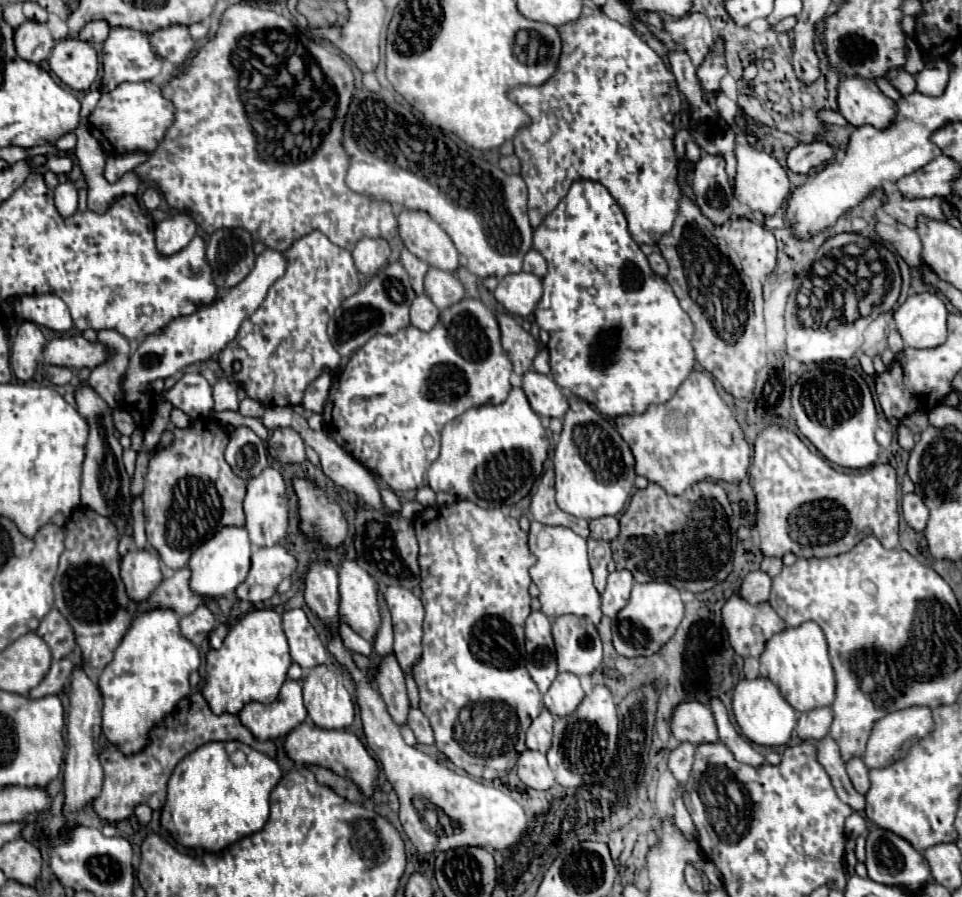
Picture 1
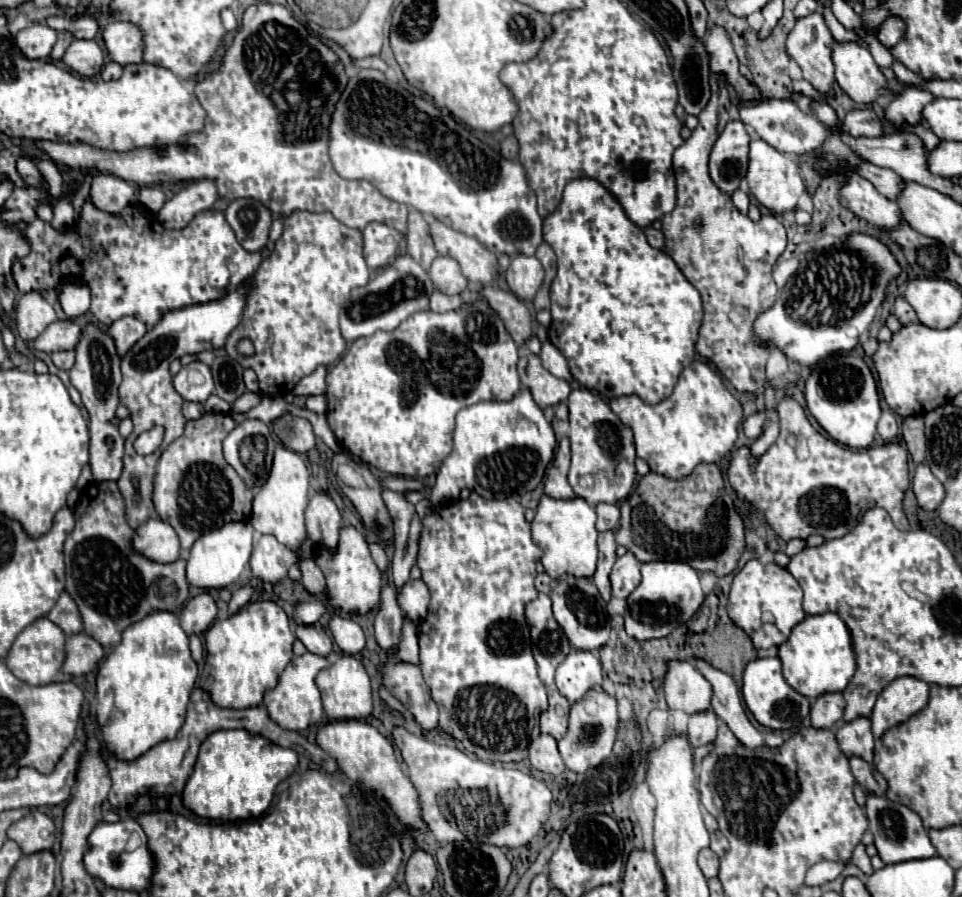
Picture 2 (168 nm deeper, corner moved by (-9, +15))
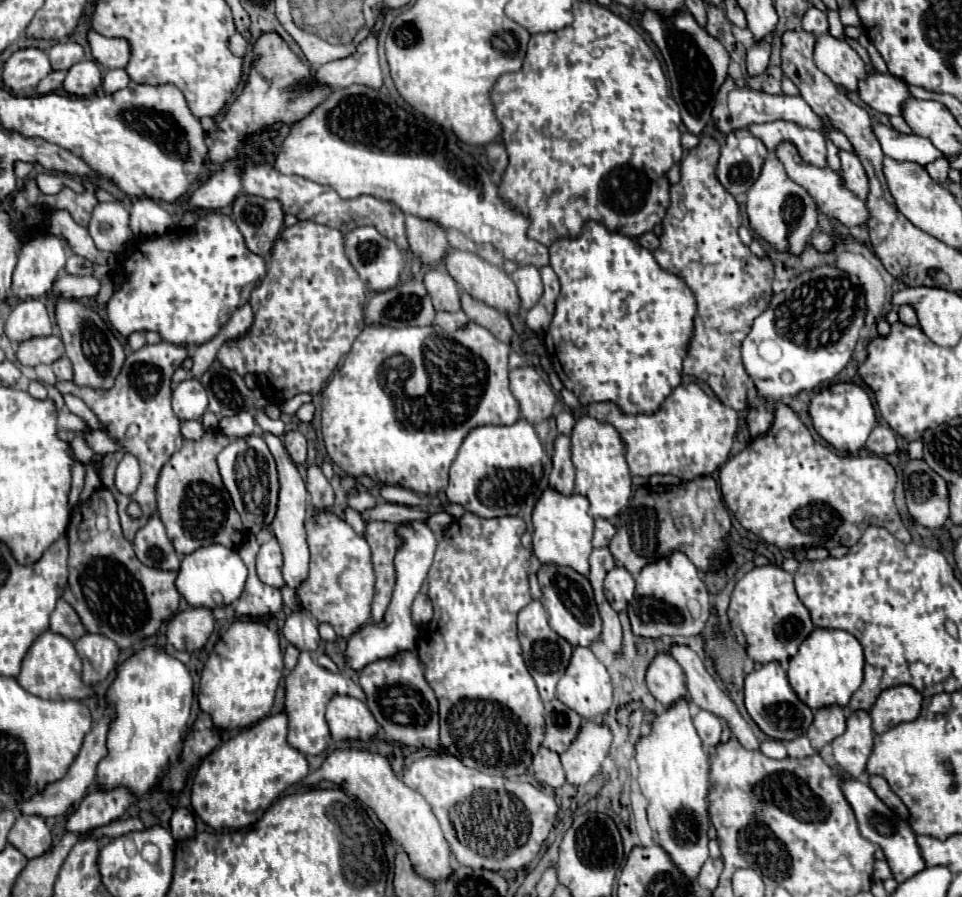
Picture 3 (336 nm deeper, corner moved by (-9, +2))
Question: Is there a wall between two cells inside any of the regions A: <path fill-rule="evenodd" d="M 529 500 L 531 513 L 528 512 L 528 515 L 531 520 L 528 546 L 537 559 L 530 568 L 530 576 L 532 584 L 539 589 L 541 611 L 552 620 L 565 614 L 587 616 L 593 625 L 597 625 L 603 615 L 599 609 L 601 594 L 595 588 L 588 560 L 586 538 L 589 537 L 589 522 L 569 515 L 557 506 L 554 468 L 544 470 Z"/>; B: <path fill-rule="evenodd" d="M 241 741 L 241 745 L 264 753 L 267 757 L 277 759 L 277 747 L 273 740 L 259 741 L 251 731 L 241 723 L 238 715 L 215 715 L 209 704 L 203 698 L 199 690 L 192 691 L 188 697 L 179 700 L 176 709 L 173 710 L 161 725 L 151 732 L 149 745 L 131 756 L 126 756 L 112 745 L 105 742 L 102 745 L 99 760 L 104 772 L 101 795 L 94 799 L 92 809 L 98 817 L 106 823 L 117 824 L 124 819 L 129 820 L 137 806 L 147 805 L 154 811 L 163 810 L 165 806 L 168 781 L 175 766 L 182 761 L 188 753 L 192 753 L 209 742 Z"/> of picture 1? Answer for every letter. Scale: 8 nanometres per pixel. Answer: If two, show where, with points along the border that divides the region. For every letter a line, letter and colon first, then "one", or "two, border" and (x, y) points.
A: two, border (531, 519), (546, 524), (568, 526), (585, 538)
B: one

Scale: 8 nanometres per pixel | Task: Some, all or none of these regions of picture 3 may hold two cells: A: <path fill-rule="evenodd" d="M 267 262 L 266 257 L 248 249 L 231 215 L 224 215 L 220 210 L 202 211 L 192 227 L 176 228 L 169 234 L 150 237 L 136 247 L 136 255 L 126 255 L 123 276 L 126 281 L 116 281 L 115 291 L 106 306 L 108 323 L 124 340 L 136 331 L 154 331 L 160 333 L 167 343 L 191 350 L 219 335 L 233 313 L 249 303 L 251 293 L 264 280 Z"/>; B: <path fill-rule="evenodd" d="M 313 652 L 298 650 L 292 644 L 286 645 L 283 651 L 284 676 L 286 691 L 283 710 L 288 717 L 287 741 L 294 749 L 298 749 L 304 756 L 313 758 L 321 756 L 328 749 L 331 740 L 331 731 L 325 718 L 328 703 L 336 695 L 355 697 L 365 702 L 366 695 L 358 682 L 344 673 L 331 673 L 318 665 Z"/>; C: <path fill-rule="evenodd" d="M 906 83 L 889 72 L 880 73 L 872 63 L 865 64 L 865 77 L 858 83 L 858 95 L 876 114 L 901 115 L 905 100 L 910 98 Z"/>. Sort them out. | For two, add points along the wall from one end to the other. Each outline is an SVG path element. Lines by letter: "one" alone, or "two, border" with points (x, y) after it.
A: one
B: two, border (299, 650), (297, 662), (286, 672)
C: one

